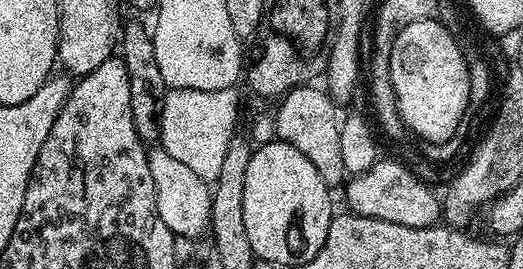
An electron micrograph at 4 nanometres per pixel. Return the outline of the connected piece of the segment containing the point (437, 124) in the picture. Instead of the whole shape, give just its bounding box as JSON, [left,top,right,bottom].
[390,19,472,143]

